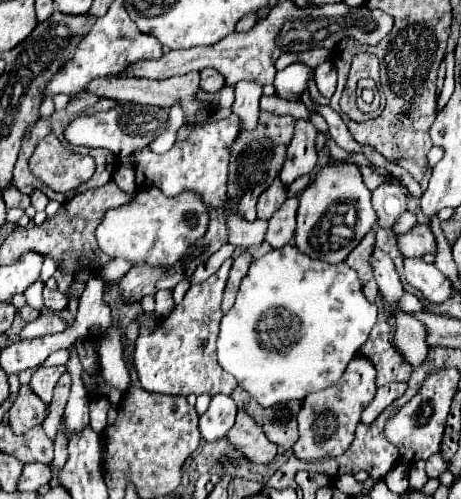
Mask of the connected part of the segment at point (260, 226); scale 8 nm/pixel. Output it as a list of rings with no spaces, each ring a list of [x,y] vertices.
[[[238,214],[228,216],[228,226],[230,226],[230,244],[236,248],[248,248],[248,246],[262,244],[264,234],[268,230],[268,222],[264,220],[246,222]]]

